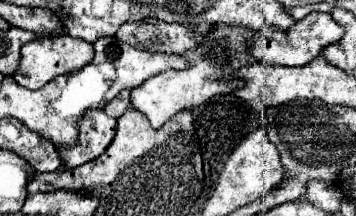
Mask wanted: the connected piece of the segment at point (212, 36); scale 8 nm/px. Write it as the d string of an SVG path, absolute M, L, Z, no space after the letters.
M216 26L200 46L192 48L192 50L186 50L182 54L182 58L188 62L188 66L184 70L168 70L168 72L162 72L162 74L156 74L152 80L144 82L138 90L132 90L132 98L130 98L130 104L144 112L150 120L150 124L154 128L160 128L166 120L170 120L176 112L180 110L186 110L186 108L192 108L192 106L200 106L204 104L206 100L210 100L212 96L220 96L220 94L230 94L234 92L236 88L242 88L244 86L244 80L240 80L236 76L236 70L240 70L242 66L246 64L254 64L258 62L254 58L254 54L248 50L246 46L246 30L250 28L240 28L240 26Z

